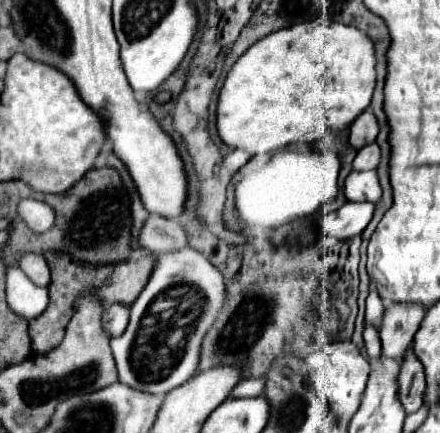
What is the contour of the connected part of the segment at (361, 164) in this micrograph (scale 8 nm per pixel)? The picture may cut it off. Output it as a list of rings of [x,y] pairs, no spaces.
[[[374,142],[374,144],[368,144],[364,148],[358,150],[356,158],[354,158],[354,170],[374,170],[380,162],[380,146]]]

